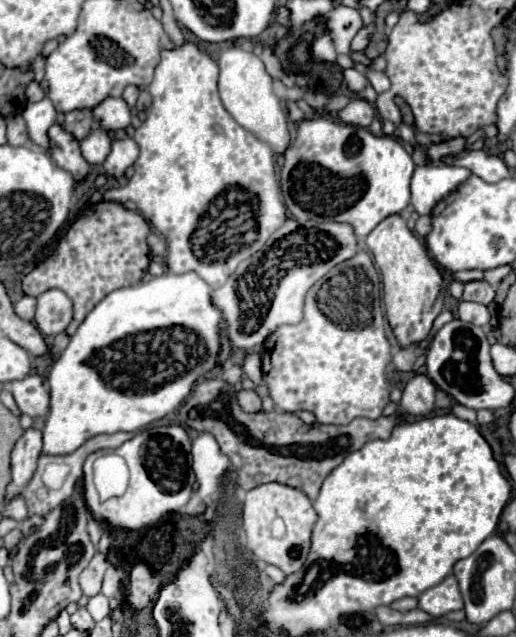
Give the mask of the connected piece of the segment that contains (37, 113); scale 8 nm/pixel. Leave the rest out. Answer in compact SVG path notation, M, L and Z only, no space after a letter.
M44 98L40 102L28 102L22 112L22 118L28 126L30 140L36 146L48 150L48 134L46 132L56 122L56 108L52 106L52 102L48 98Z

